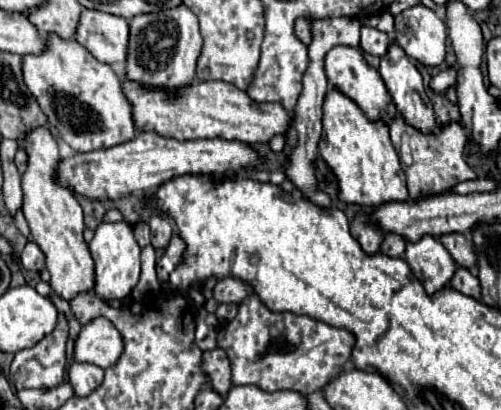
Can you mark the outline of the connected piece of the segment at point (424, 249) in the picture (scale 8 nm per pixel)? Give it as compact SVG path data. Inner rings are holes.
M423 236L419 242L409 242L405 260L429 296L447 288L455 276L457 262L433 236Z

